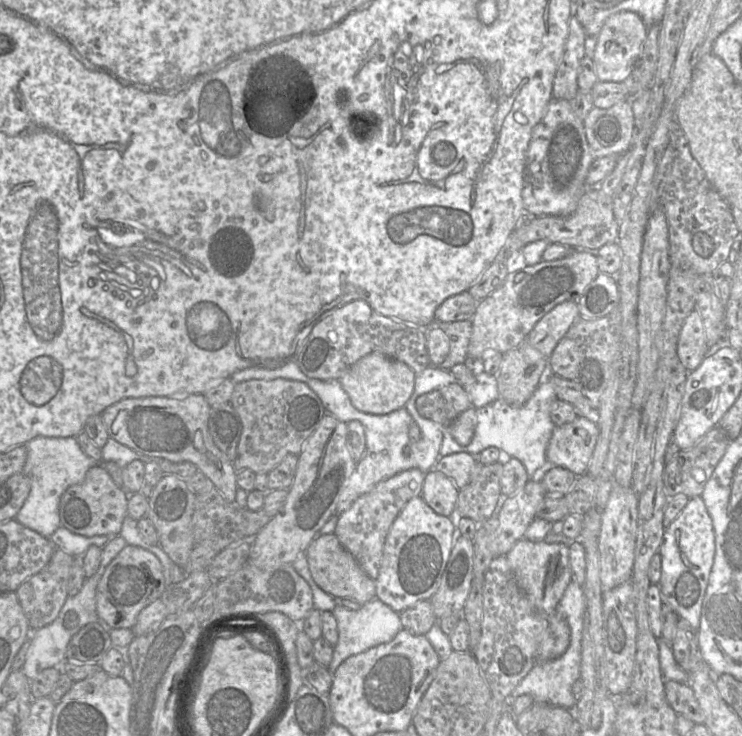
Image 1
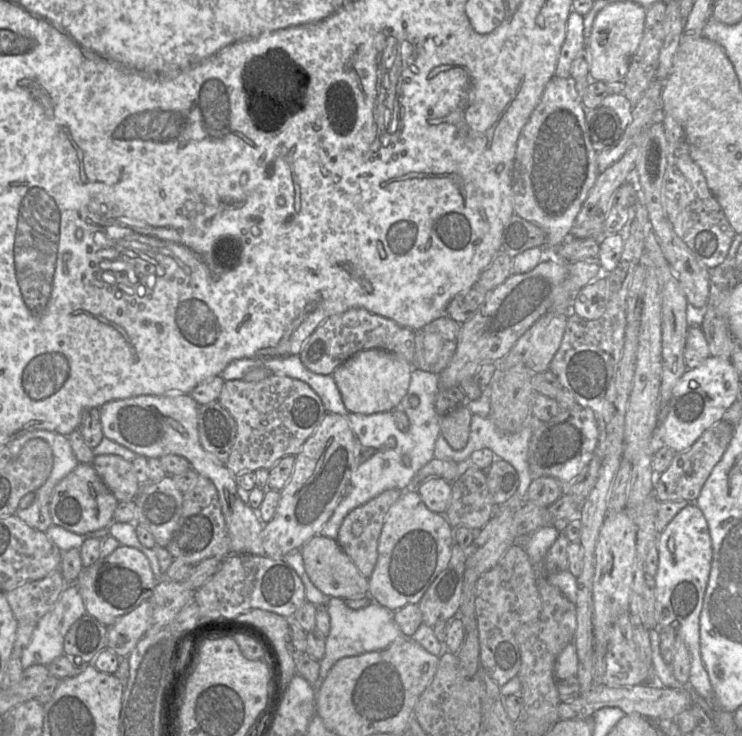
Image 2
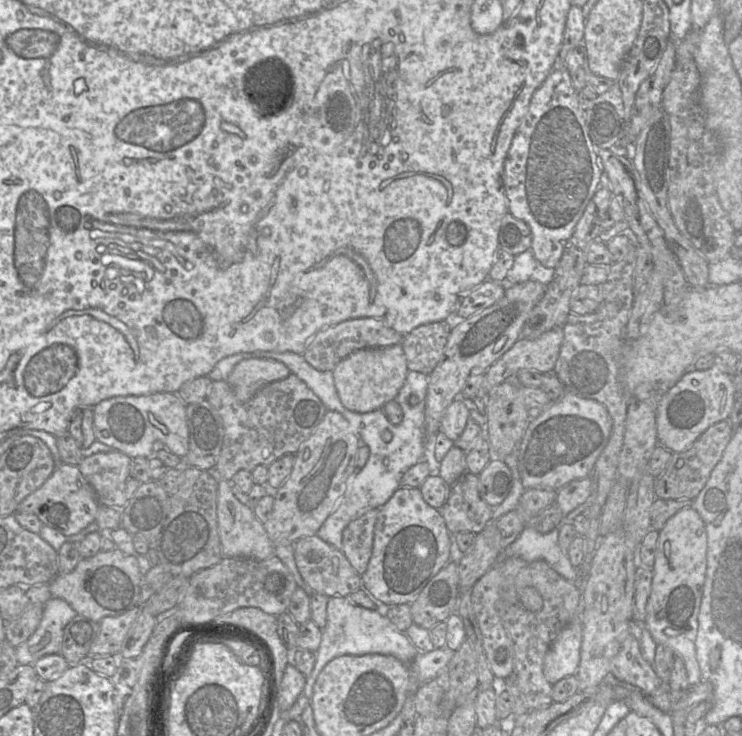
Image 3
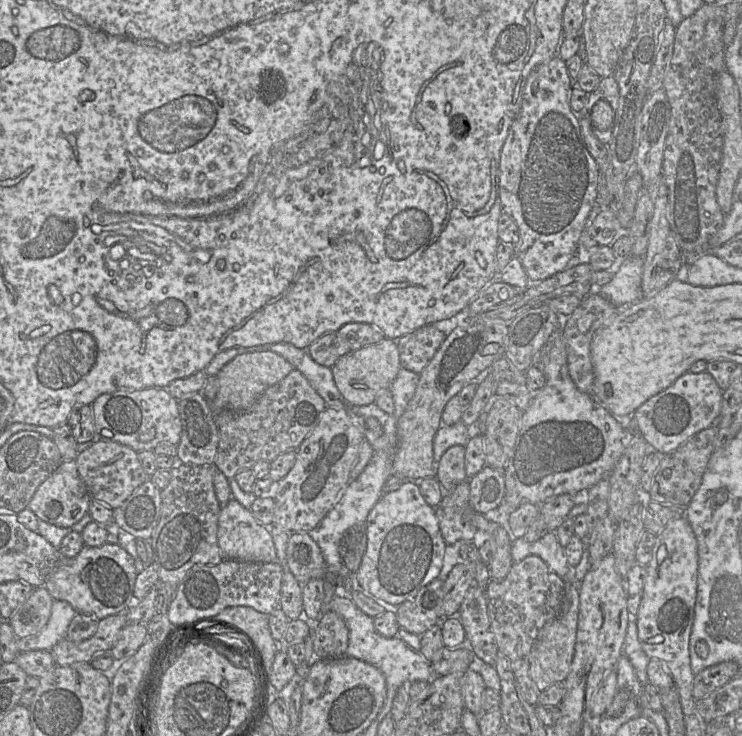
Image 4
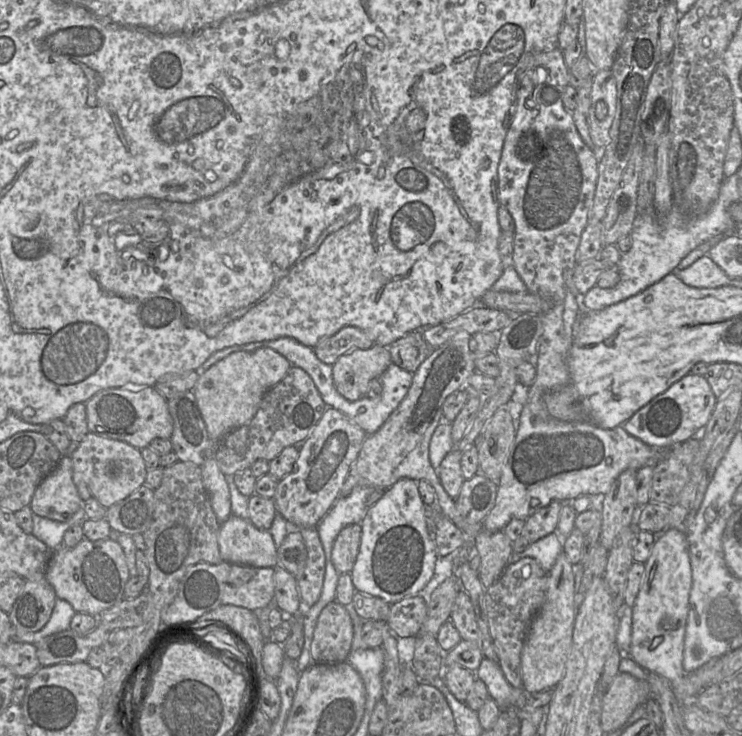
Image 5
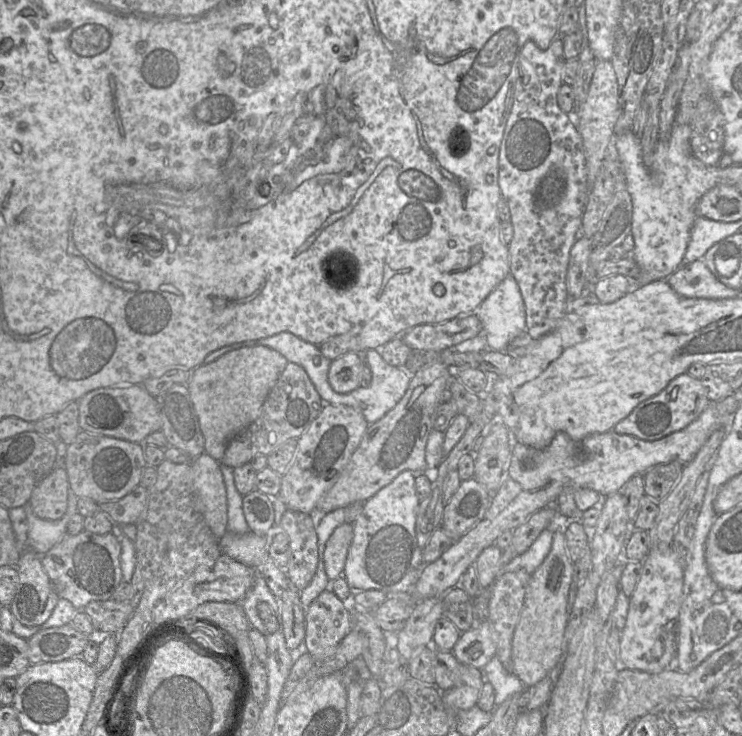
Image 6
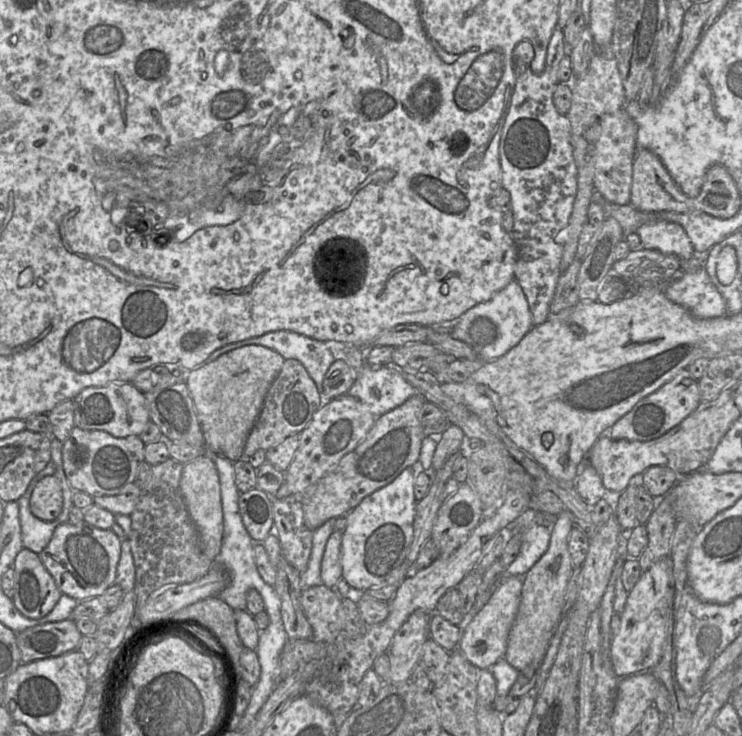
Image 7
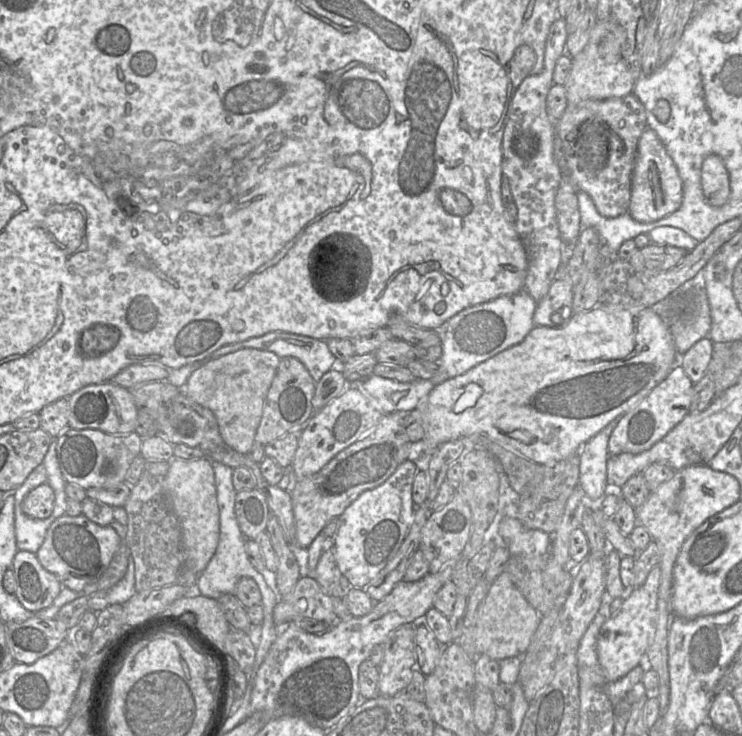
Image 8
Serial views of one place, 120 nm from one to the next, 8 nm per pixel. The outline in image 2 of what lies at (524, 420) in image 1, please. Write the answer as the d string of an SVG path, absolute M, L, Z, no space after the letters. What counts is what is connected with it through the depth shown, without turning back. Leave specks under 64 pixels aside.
M472 414L470 423L470 434L466 446L460 450L454 450L448 444L446 439L440 434L435 442L434 458L441 460L452 460L460 465L470 465L469 460L473 452L483 448L490 449L497 459L502 459L510 463L517 471L519 476L519 486L516 493L503 505L509 507L519 507L524 501L528 491L528 488L533 480L528 464L528 450L531 437L534 430L537 428L539 421L532 415L527 423L517 432L511 434L505 434L501 432L490 417L481 417L478 414Z

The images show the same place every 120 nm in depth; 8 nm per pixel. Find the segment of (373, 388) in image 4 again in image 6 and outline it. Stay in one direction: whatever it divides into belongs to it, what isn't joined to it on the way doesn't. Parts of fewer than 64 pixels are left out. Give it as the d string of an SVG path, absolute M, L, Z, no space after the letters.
M348 352L332 360L328 372L331 388L337 393L350 393L360 386L364 365L363 353Z

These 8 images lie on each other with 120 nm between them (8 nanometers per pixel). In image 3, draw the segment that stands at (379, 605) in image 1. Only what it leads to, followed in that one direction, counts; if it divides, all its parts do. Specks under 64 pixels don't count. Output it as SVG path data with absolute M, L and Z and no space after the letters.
M332 596L327 602L326 625L322 629L322 640L315 652L316 661L312 672L306 676L302 695L311 703L313 686L322 669L331 660L342 655L381 654L390 655L409 663L419 653L405 632L400 632L388 618L376 610L366 609L349 600L348 597Z

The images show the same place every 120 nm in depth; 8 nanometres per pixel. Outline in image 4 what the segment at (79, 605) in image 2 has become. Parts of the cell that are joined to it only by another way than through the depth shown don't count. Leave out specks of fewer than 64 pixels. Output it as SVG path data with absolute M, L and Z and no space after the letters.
M54 600L51 615L46 626L34 636L18 640L19 652L32 650L49 650L62 639L66 638L68 626L77 611L67 601Z

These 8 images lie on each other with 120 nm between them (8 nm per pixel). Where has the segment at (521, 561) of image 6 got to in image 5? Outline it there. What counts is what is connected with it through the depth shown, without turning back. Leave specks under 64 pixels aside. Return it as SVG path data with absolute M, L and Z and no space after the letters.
M553 532L531 543L523 552L513 553L509 558L509 564L529 557L535 559L545 572L549 572L562 551L563 540L557 532Z

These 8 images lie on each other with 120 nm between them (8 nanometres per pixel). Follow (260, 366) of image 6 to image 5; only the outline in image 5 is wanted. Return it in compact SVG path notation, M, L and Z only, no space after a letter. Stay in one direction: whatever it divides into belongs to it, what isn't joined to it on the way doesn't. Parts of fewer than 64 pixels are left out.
M262 347L254 351L233 352L200 374L192 391L211 439L219 444L229 432L248 424L256 414L265 393L284 378L291 365L274 349Z

